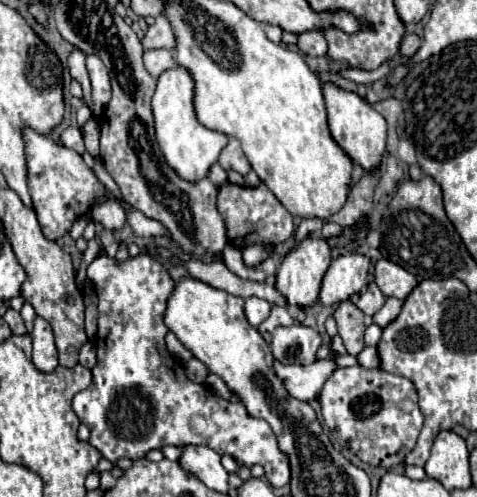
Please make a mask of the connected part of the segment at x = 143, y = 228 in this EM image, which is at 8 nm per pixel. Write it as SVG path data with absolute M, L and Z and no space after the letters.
M125 207L125 211L127 211L127 221L129 221L129 225L133 227L135 235L141 235L141 237L167 235L165 227L163 227L159 221L145 217L143 213L139 213L139 211L137 211L137 209L133 209L133 207Z

